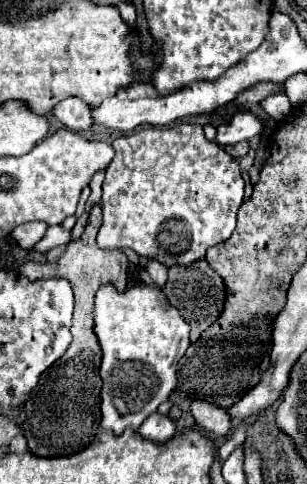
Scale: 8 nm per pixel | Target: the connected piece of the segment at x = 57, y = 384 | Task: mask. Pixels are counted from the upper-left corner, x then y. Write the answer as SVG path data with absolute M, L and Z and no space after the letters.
M94 205L88 215L88 225L78 241L70 241L64 255L56 263L22 263L20 273L28 279L64 277L74 289L74 323L72 343L68 351L42 373L32 399L24 405L26 419L22 423L28 447L38 457L66 457L86 449L100 433L100 389L102 381L98 375L102 349L94 333L94 295L100 285L112 283L118 291L124 291L128 281L128 259L122 251L104 251L96 245L96 233L102 225L102 207Z

